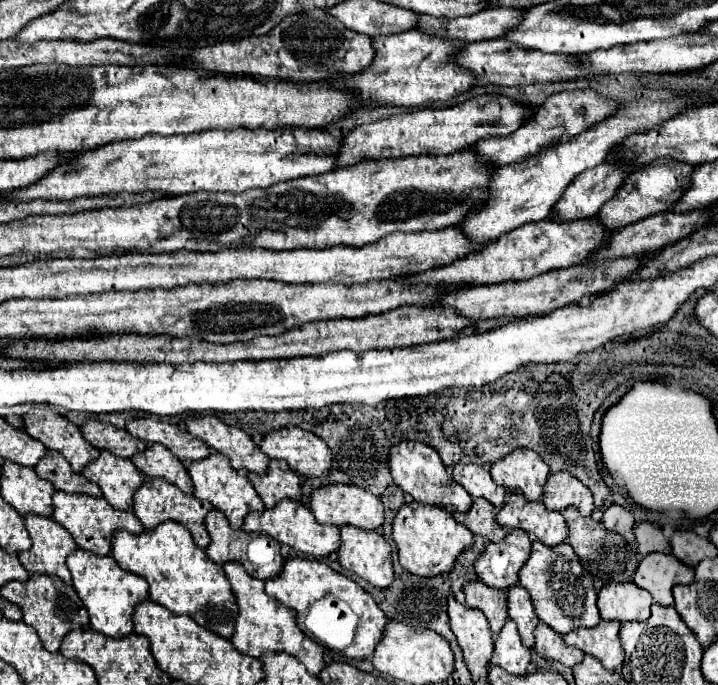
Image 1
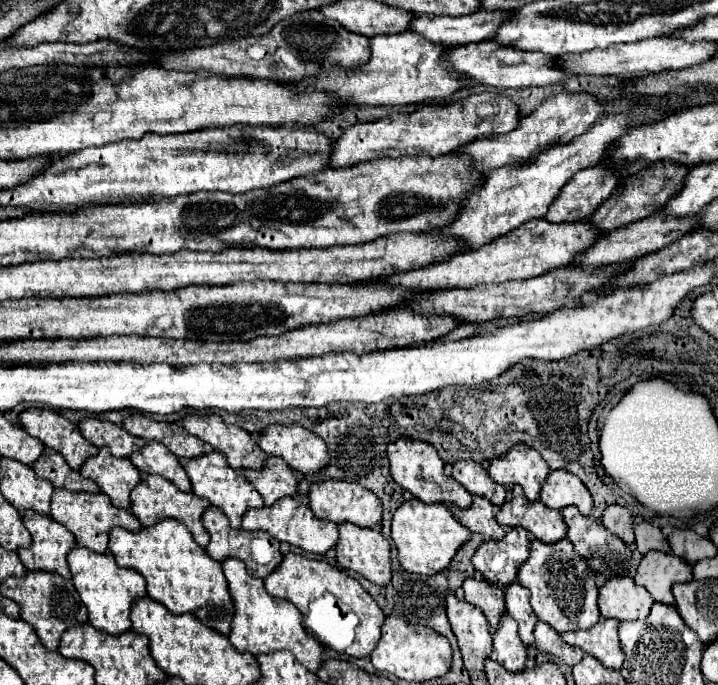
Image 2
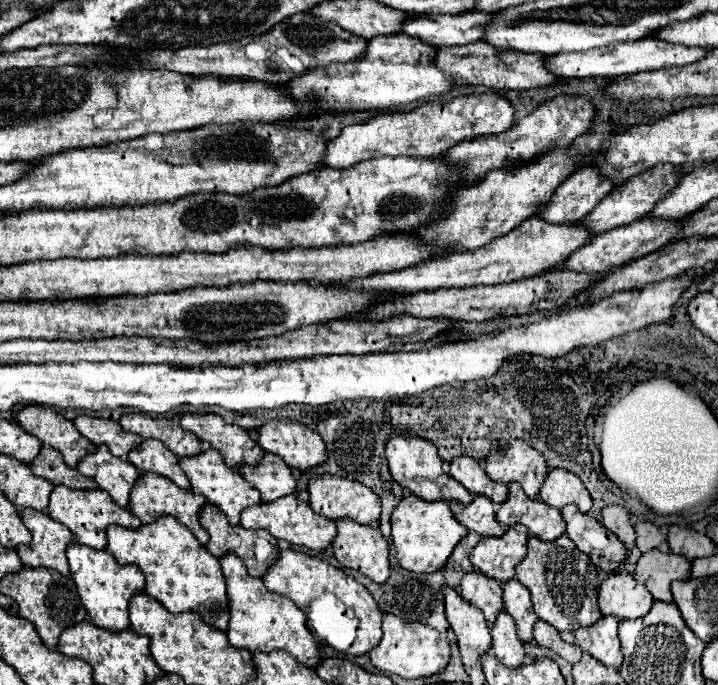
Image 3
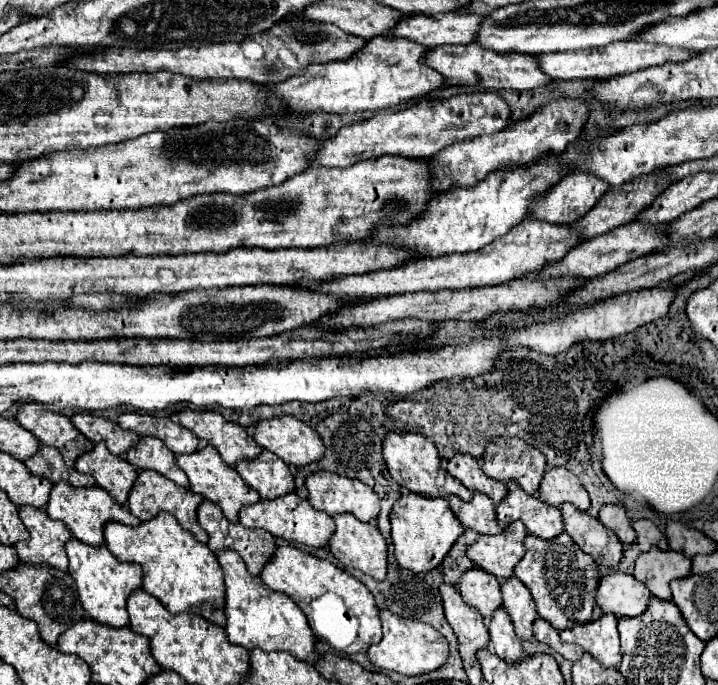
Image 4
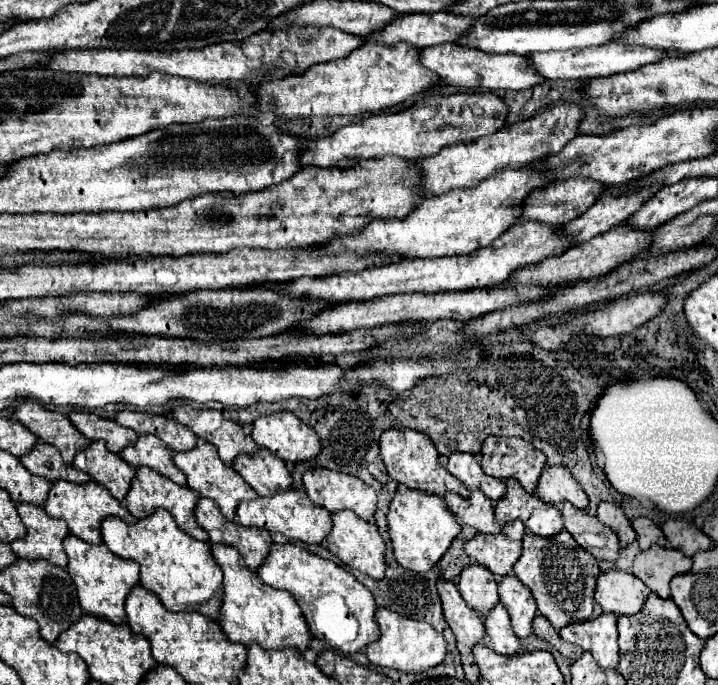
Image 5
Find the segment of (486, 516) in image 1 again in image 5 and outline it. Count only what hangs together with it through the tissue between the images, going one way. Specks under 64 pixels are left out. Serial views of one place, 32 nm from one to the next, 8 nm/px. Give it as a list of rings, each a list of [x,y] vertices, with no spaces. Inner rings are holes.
[[[472,490],[470,498],[462,498],[456,494],[446,494],[444,496],[448,510],[462,522],[468,524],[472,528],[476,528],[478,532],[490,532],[496,534],[502,530],[502,524],[496,524],[496,516],[494,516],[494,506],[492,500],[488,500],[480,490]]]

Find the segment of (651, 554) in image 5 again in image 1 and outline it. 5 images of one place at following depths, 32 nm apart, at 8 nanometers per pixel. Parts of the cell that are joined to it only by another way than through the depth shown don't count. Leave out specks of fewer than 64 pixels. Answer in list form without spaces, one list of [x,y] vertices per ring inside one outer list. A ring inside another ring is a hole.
[[[650,552],[638,566],[634,582],[648,590],[656,604],[672,606],[672,586],[674,584],[692,584],[694,570],[686,564],[680,564],[672,554]]]

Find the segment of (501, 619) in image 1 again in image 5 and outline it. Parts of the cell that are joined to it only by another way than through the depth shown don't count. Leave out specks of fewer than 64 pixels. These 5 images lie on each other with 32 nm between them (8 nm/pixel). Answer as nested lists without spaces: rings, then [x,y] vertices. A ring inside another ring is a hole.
[[[468,564],[460,572],[460,594],[462,598],[480,612],[488,612],[500,598],[496,590],[494,574],[480,564]]]

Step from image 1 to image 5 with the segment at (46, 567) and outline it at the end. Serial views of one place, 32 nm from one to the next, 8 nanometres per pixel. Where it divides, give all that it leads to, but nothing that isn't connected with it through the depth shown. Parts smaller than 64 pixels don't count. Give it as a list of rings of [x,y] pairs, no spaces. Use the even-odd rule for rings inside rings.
[[[16,504],[16,510],[26,526],[26,536],[10,544],[14,554],[28,560],[44,558],[64,568],[68,558],[62,540],[68,534],[68,526],[62,520],[48,516],[44,508],[36,504]]]

